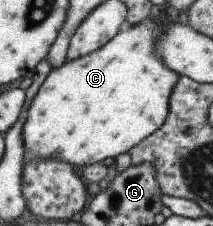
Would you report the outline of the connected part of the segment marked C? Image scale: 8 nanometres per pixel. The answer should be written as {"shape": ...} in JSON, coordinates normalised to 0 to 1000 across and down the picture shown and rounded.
{"shape":[[[681,88],[662,106],[592,111],[521,186],[413,248],[315,270],[286,301],[244,310],[155,451],[136,460],[127,540],[108,558],[127,704],[136,695],[268,699],[333,735],[418,735],[502,699],[549,699],[690,602],[732,588],[784,531],[812,398],[850,336],[803,310],[728,230],[728,186],[756,159],[746,88]]]}

